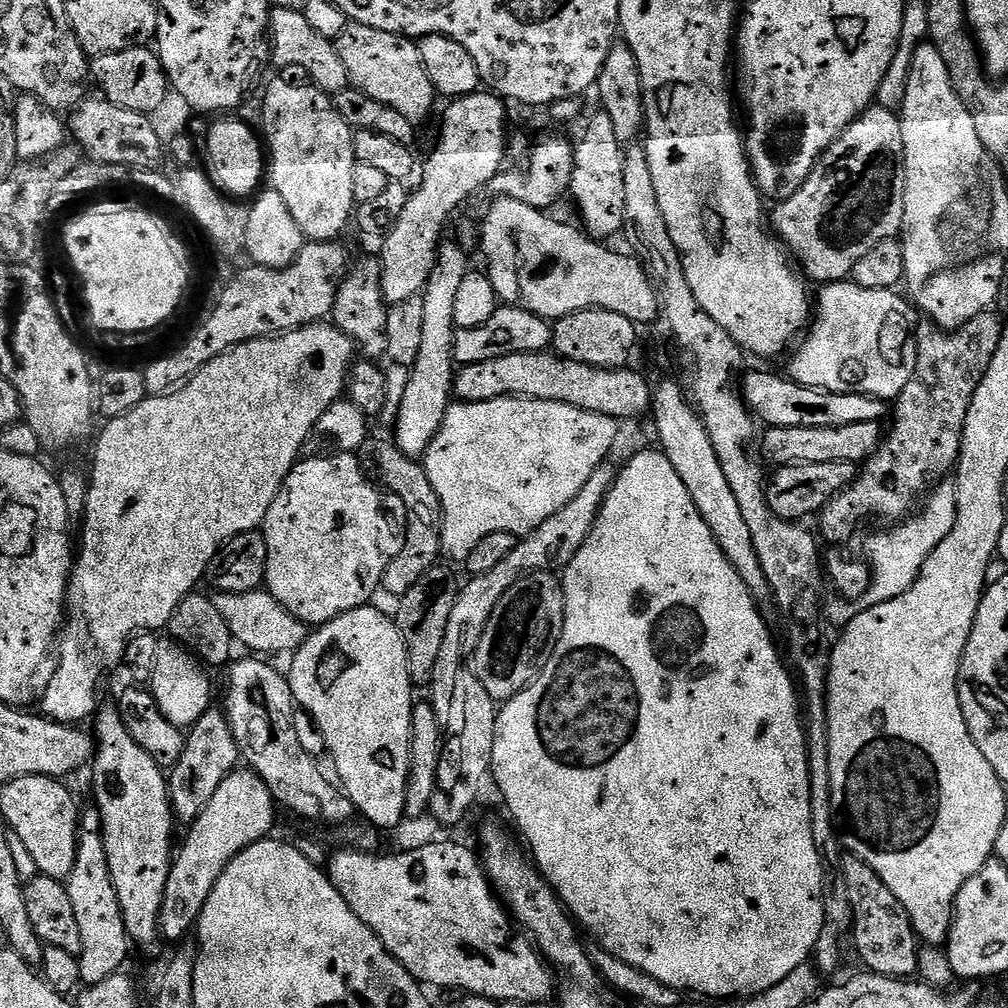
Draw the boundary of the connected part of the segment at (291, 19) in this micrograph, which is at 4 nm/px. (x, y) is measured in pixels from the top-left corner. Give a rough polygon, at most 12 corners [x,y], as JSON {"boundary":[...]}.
{"boundary":[[273,7],[271,63],[322,92],[349,87],[335,43],[301,9]]}

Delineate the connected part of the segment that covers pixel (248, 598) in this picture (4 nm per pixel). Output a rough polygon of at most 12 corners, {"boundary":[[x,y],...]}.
{"boundary":[[266,590],[212,596],[237,645],[295,653],[310,628]]}

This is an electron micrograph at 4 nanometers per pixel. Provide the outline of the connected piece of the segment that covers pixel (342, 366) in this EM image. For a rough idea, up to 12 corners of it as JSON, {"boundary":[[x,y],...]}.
{"boundary":[[331,322],[223,352],[114,416],[43,715],[167,629],[255,532],[354,345]]}

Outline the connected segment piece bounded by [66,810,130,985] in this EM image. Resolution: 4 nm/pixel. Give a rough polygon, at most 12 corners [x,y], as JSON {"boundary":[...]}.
{"boundary":[[85,811],[66,881],[82,934],[80,978],[125,966],[130,941],[100,837]]}

